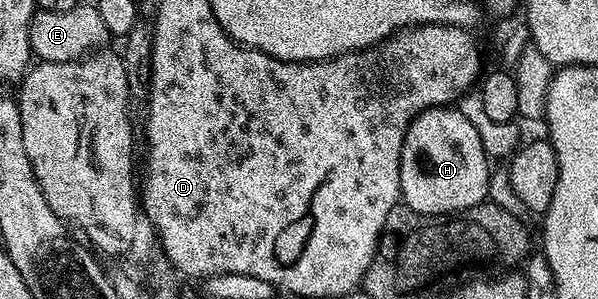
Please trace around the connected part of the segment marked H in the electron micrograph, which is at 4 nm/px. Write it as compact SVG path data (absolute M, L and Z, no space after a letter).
M456 106L432 107L419 113L411 121L403 137L399 165L401 199L404 206L424 215L453 215L456 211L486 202L490 174L491 160L483 149L483 141L479 141L475 125L471 125L471 121L467 121L467 117L463 117L463 113Z

